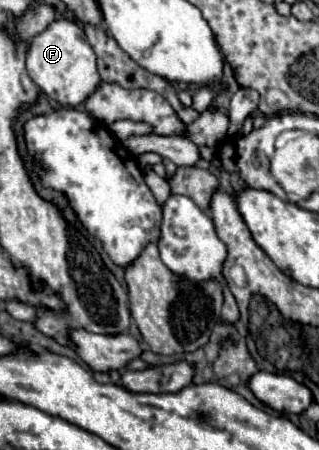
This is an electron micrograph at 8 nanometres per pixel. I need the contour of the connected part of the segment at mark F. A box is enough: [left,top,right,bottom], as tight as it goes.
[27,19,101,107]

